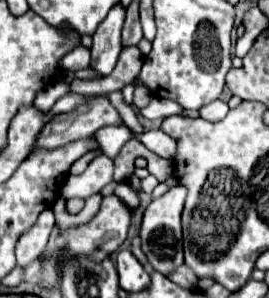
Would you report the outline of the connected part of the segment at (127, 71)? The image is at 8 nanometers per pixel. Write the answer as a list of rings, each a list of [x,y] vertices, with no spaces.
[[[125,46],[119,56],[119,62],[111,76],[105,76],[101,80],[71,80],[71,92],[77,94],[109,94],[113,90],[121,90],[123,86],[131,84],[135,80],[135,74],[139,74],[139,66],[143,64],[143,54],[137,46]]]

